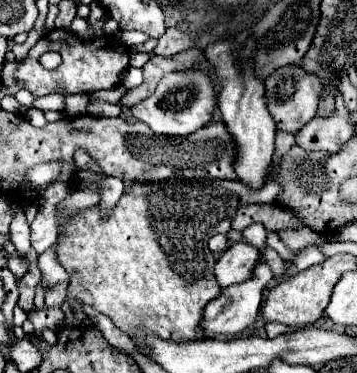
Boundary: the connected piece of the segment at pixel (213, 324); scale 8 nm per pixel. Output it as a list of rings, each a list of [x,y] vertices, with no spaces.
[[[261,260],[255,268],[255,274],[249,282],[243,284],[231,284],[229,288],[223,288],[221,294],[217,298],[213,298],[211,302],[207,302],[207,306],[203,308],[203,318],[201,318],[201,338],[225,338],[225,336],[235,336],[239,332],[243,332],[249,324],[255,322],[259,306],[261,306],[261,290],[265,288],[265,284],[273,278],[269,266]]]

